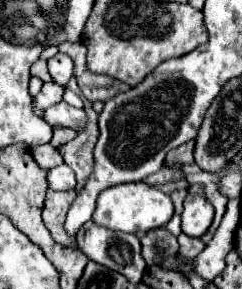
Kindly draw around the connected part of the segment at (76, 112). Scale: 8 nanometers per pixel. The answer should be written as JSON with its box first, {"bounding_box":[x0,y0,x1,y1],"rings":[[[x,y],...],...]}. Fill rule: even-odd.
{"bounding_box":[43,101,87,131],"rings":[[[65,101],[63,103],[57,103],[49,109],[43,111],[43,119],[49,123],[51,127],[68,127],[75,131],[81,131],[85,129],[87,125],[87,116],[83,109],[75,109],[71,105],[67,105]]]}

